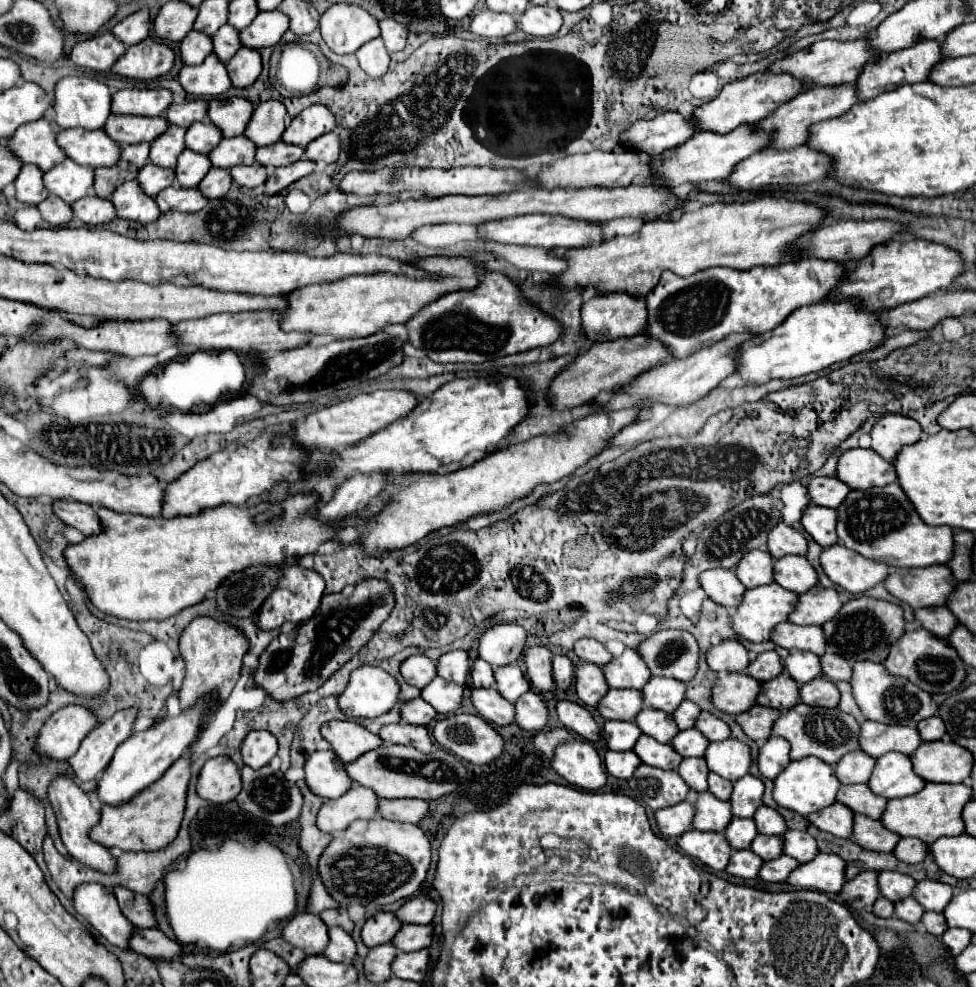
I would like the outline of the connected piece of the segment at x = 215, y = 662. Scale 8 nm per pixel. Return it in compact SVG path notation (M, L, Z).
M196 617L196 621L192 621L192 625L188 625L188 629L184 629L184 633L180 635L180 653L186 661L186 677L178 691L180 709L190 709L200 697L208 695L210 691L218 691L222 705L240 677L242 657L246 655L246 651L248 637L238 627L216 621L212 617Z

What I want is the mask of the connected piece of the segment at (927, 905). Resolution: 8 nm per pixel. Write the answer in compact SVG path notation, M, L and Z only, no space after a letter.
M920 881L912 891L912 897L924 907L924 911L936 911L936 913L944 911L952 895L954 895L952 887L938 881Z

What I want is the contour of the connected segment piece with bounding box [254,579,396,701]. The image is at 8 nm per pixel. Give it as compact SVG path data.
M364 579L356 585L344 587L340 593L324 595L328 599L328 613L314 613L312 619L302 621L292 631L274 639L260 657L260 667L254 671L254 683L268 691L278 701L294 699L302 693L316 691L334 671L352 659L362 645L366 645L376 629L388 619L394 609L392 587L382 579Z

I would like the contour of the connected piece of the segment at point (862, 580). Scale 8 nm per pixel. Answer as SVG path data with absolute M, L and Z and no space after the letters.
M832 545L820 555L822 571L828 579L852 595L860 595L882 583L888 575L888 565L870 561L844 545Z

